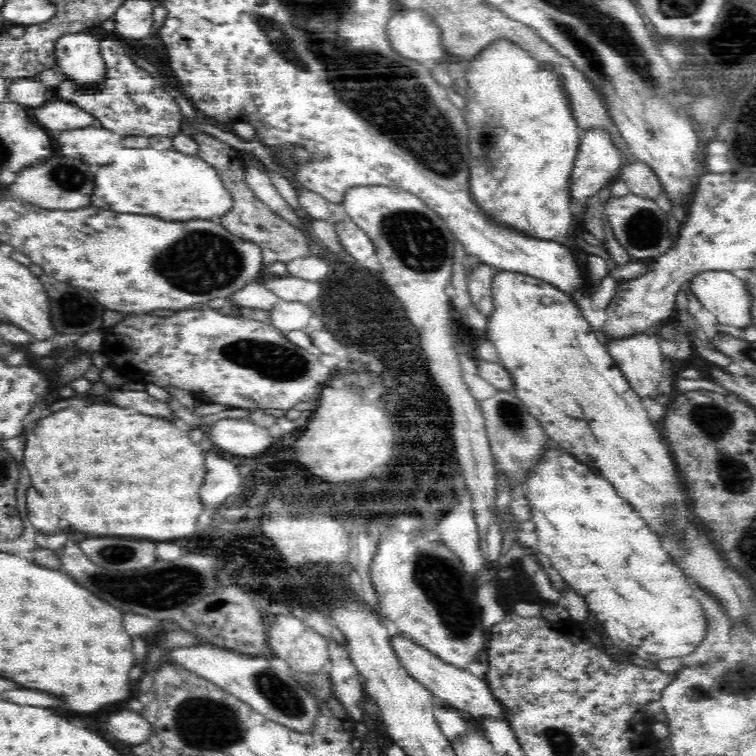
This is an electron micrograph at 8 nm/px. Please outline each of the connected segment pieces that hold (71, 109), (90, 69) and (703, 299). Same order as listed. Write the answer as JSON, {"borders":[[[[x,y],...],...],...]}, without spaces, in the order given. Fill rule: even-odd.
{"borders":[[[[56,98],[46,103],[46,106],[34,110],[34,119],[50,130],[62,132],[72,128],[88,128],[99,125],[99,120],[90,112],[82,110],[77,104]]],[[[86,32],[60,36],[55,44],[55,63],[70,82],[102,88],[107,71],[96,36]]],[[[710,270],[697,274],[689,281],[688,288],[720,324],[736,328],[752,325],[752,297],[746,282],[732,272]]]]}

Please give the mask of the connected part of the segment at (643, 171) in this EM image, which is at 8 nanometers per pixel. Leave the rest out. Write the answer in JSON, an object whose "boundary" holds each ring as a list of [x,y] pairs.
{"boundary":[[[637,159],[621,168],[619,178],[627,184],[629,192],[636,196],[655,201],[662,194],[663,188],[657,174],[654,174],[645,162],[639,162]]]}

